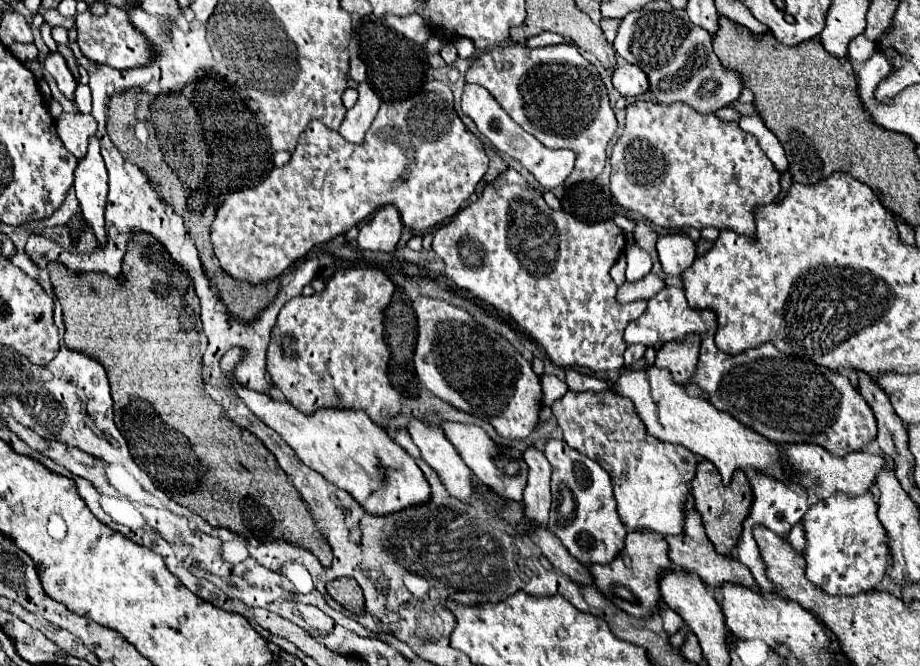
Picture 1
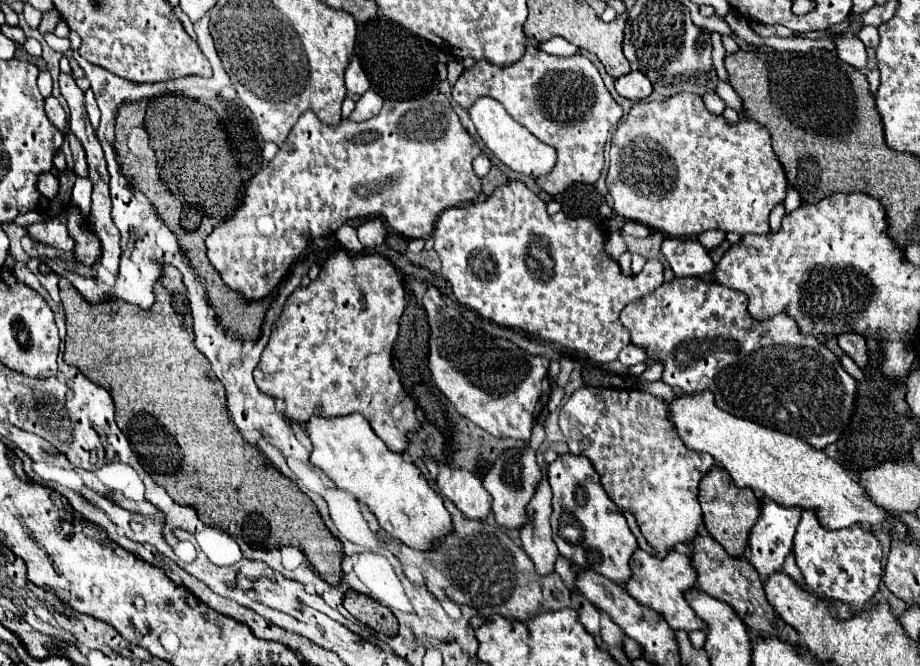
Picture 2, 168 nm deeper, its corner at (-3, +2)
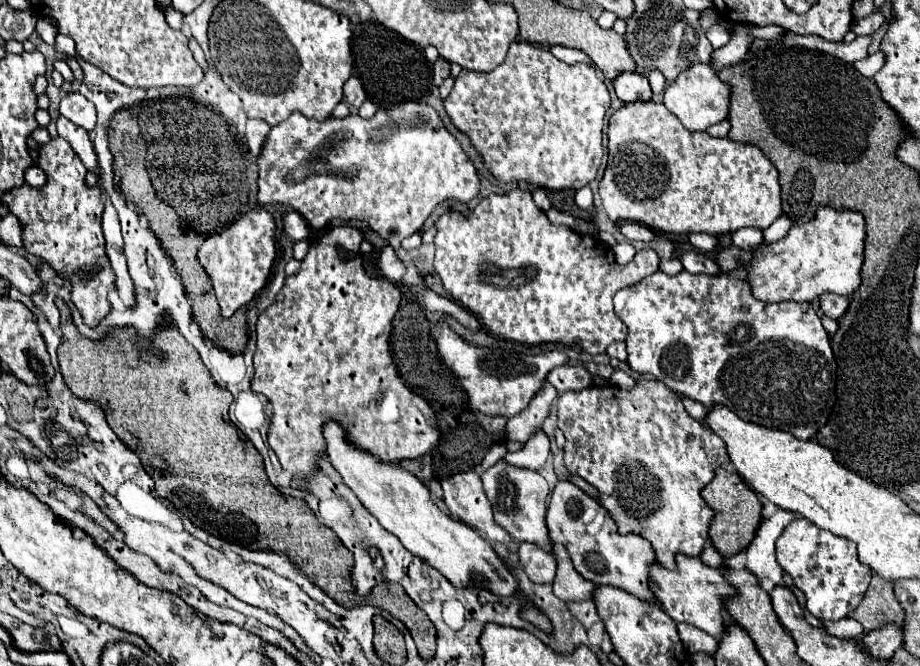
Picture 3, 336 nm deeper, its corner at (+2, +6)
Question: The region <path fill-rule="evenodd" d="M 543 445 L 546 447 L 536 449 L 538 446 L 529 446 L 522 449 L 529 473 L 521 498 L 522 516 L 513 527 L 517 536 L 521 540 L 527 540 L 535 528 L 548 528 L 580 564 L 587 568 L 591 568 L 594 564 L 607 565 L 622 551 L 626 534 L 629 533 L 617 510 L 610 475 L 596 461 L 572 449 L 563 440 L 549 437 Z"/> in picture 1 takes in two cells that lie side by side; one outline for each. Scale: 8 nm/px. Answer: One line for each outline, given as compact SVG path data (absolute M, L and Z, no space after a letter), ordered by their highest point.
M549 437L543 445L546 445L542 450L552 469L549 532L587 568L594 564L607 565L622 551L629 533L617 510L610 475L596 461L572 449L563 440Z
M529 446L522 449L529 473L521 498L522 516L513 527L521 540L527 540L535 528L547 528L552 503L552 469L542 448Z

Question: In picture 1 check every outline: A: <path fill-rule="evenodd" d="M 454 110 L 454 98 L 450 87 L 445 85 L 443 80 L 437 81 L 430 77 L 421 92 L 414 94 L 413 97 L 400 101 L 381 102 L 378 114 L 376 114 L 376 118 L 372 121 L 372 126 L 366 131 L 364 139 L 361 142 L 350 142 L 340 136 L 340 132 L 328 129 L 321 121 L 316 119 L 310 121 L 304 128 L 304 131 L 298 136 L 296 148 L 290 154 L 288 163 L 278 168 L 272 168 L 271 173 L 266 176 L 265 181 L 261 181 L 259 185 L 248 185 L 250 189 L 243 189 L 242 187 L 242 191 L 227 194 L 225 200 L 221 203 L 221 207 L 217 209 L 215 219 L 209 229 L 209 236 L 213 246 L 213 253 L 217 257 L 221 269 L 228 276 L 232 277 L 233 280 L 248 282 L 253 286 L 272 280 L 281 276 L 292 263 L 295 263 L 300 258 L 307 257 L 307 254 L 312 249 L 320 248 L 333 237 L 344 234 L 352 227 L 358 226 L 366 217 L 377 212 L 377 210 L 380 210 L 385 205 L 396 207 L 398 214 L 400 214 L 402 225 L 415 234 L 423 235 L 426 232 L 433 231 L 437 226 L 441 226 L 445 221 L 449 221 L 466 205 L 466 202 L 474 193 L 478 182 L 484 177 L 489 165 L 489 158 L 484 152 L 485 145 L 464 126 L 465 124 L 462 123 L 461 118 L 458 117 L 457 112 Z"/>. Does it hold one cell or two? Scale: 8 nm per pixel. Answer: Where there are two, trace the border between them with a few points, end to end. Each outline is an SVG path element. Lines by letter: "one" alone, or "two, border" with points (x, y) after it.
A: one

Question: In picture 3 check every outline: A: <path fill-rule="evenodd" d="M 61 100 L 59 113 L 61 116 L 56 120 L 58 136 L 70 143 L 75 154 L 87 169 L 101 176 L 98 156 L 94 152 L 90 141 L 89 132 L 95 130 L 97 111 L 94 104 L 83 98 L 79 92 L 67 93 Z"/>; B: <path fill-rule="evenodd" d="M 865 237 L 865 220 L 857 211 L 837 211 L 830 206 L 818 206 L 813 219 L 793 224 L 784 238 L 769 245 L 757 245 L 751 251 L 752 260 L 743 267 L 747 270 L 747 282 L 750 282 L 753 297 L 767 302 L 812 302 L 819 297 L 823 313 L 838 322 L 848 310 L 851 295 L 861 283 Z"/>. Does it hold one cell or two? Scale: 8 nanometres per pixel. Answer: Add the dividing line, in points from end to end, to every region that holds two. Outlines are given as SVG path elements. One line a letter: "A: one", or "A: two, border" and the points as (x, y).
A: two, border (61, 116), (65, 116), (88, 132)
B: two, border (818, 296), (823, 292), (831, 291), (846, 295), (849, 298)

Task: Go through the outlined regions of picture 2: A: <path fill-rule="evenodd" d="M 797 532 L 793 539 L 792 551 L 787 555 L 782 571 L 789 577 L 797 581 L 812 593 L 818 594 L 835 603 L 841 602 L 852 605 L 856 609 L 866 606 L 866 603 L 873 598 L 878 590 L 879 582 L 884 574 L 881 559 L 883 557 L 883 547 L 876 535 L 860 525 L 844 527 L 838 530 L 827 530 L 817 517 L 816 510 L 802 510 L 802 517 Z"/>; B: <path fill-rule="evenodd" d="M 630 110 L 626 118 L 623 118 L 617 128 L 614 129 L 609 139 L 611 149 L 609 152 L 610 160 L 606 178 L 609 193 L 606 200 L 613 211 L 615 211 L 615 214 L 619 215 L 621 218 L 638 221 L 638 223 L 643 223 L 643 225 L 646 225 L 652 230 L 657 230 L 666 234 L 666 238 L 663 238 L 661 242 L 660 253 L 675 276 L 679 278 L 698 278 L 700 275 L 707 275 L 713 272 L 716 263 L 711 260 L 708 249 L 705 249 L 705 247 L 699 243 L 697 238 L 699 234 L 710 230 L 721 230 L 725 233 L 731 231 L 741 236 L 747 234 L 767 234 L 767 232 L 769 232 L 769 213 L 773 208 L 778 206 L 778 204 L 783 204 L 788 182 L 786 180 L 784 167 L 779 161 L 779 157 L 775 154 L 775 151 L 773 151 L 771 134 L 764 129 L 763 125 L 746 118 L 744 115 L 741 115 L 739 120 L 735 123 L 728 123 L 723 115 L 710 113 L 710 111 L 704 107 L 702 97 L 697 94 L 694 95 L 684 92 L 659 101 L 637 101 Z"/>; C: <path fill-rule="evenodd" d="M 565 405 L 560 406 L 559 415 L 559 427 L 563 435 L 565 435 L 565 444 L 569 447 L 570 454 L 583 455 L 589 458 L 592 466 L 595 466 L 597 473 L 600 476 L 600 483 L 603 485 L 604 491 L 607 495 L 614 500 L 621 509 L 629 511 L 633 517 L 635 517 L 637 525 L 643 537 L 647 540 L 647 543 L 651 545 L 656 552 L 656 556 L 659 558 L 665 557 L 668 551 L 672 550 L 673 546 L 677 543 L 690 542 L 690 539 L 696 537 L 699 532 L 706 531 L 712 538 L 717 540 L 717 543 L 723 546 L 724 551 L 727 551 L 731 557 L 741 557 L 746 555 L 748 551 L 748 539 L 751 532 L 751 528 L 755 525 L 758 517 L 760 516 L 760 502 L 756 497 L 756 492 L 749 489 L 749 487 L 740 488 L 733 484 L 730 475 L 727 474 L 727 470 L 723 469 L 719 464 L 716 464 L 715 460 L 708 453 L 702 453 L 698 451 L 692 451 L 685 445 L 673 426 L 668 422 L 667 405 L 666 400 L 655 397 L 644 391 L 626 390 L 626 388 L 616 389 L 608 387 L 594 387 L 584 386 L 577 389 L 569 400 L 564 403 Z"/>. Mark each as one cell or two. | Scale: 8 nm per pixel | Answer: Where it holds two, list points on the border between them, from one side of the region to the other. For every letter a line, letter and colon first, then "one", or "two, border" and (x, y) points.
A: two, border (792, 550), (798, 568), (806, 585)
B: two, border (666, 236), (681, 237), (696, 237)
C: two, border (715, 463), (700, 479), (698, 485), (697, 499), (701, 509), (702, 528)

